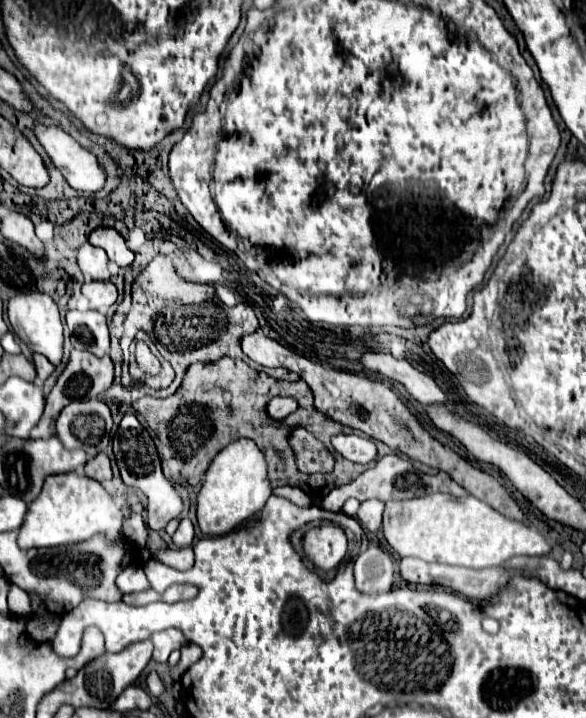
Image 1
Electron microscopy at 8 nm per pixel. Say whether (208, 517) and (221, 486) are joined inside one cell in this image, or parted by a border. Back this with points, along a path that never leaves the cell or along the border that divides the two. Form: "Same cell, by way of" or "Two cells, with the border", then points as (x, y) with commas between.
Same cell, by way of (221, 504)

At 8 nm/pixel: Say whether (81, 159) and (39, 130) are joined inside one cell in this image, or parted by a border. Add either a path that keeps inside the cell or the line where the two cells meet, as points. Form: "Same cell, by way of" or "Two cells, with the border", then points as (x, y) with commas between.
Same cell, by way of (59, 145)

